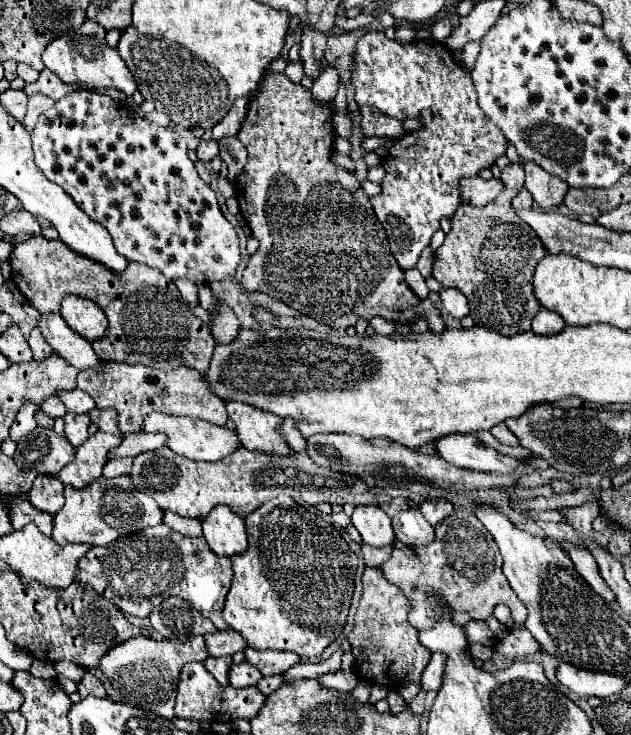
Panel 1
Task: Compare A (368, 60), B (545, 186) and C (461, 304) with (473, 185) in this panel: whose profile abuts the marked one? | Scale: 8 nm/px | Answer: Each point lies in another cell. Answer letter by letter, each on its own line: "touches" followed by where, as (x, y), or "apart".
A: touches (459, 185)
B: apart
C: apart

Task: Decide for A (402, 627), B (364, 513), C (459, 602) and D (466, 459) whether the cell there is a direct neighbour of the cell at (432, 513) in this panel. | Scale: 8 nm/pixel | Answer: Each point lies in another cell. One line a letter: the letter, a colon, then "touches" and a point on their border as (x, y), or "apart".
A: apart
B: apart
C: touches (445, 517)
D: apart

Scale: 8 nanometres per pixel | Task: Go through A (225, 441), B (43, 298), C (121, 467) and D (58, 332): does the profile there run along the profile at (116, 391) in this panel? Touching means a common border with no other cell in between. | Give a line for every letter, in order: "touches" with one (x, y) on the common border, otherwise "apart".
A: touches (181, 416)
B: touches (154, 367)
C: apart
D: touches (92, 367)

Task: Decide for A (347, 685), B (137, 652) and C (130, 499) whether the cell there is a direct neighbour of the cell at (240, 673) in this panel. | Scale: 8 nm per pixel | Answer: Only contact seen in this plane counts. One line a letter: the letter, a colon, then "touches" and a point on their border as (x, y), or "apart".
A: apart
B: apart
C: apart

